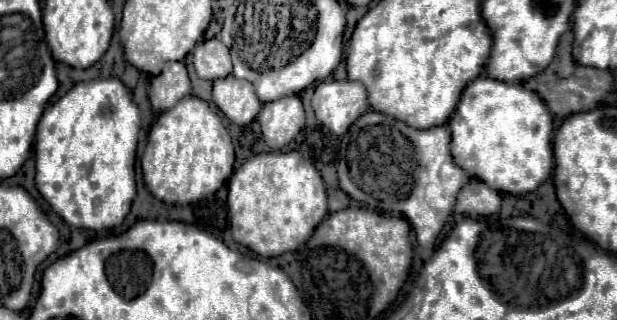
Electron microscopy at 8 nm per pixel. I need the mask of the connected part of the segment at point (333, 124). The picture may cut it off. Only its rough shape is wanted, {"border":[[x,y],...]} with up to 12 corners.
{"border":[[320,82],[312,110],[344,134],[368,110],[362,82]]}

